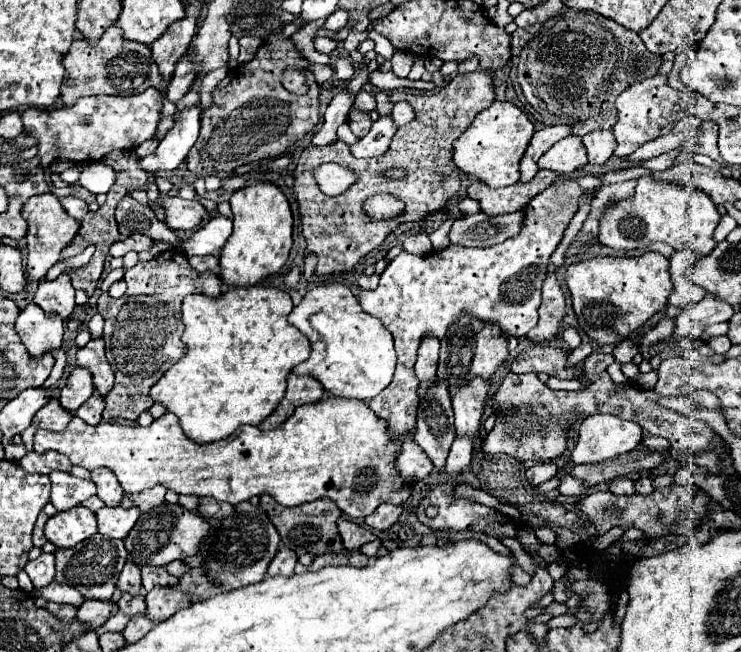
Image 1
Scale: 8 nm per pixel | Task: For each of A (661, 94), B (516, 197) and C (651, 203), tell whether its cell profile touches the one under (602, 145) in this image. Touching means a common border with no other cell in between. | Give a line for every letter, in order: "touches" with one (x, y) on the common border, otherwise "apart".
A: touches (615, 140)
B: apart
C: apart

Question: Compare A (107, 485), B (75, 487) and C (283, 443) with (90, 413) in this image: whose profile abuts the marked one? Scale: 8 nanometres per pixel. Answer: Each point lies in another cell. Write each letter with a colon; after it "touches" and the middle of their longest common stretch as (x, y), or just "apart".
A: apart
B: apart
C: touches (87, 422)

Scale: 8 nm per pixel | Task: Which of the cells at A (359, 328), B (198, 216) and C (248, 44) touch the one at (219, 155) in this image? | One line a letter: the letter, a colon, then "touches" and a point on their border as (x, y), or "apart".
A: apart
B: apart
C: touches (254, 55)

